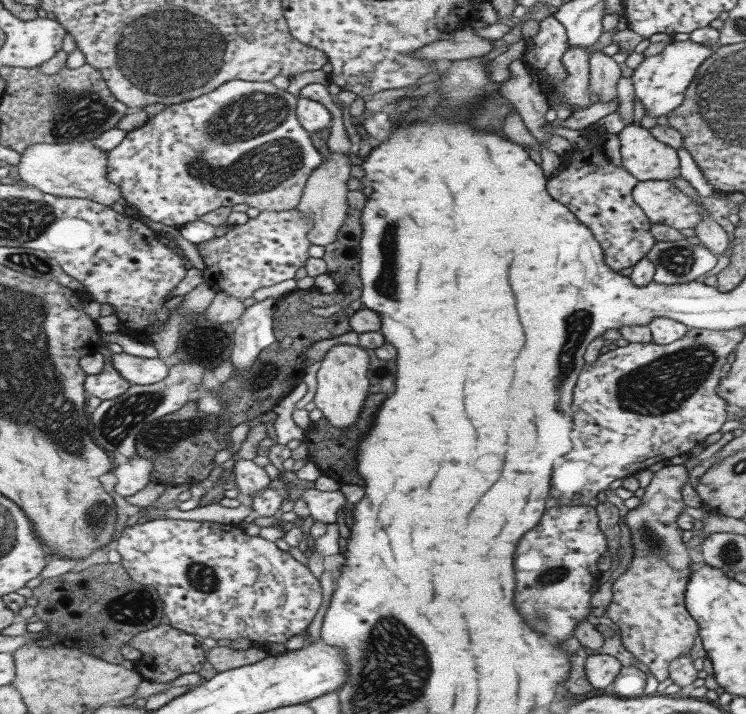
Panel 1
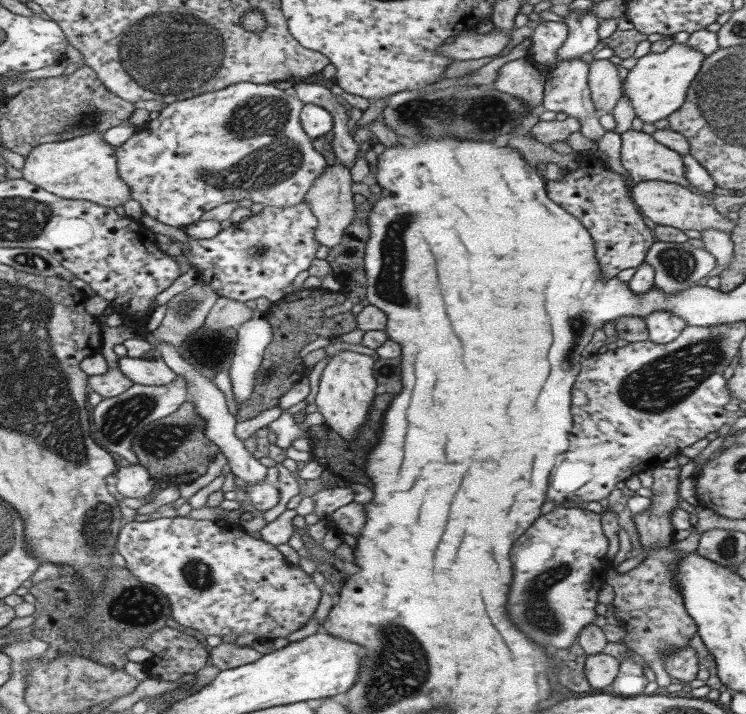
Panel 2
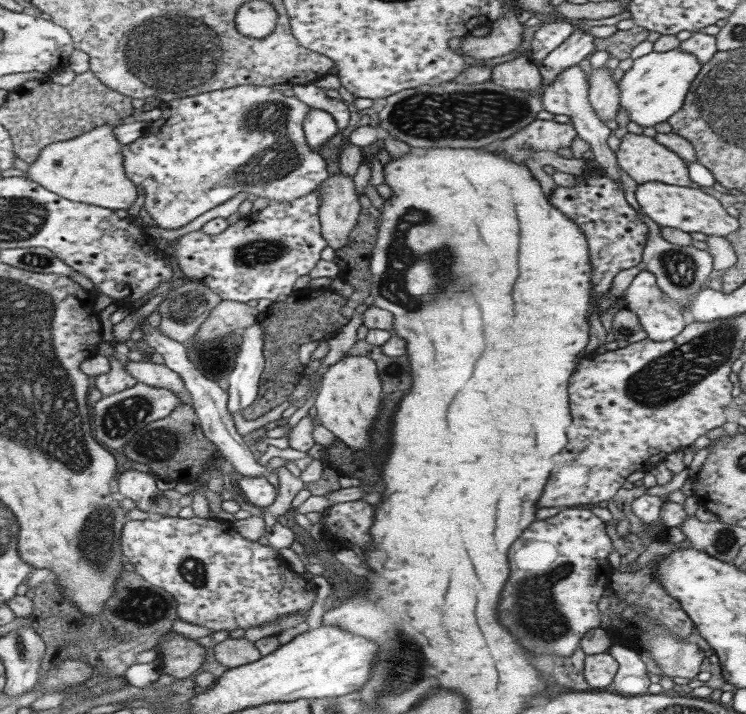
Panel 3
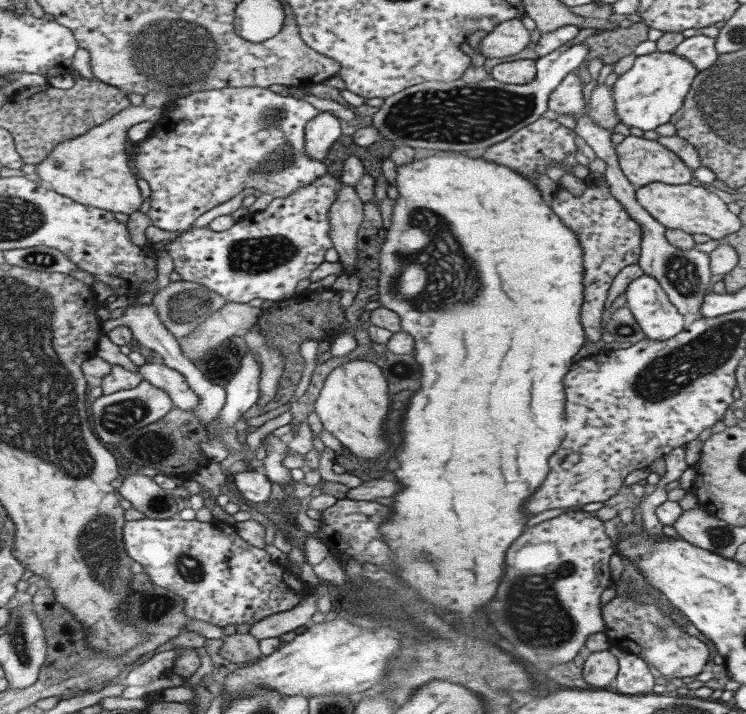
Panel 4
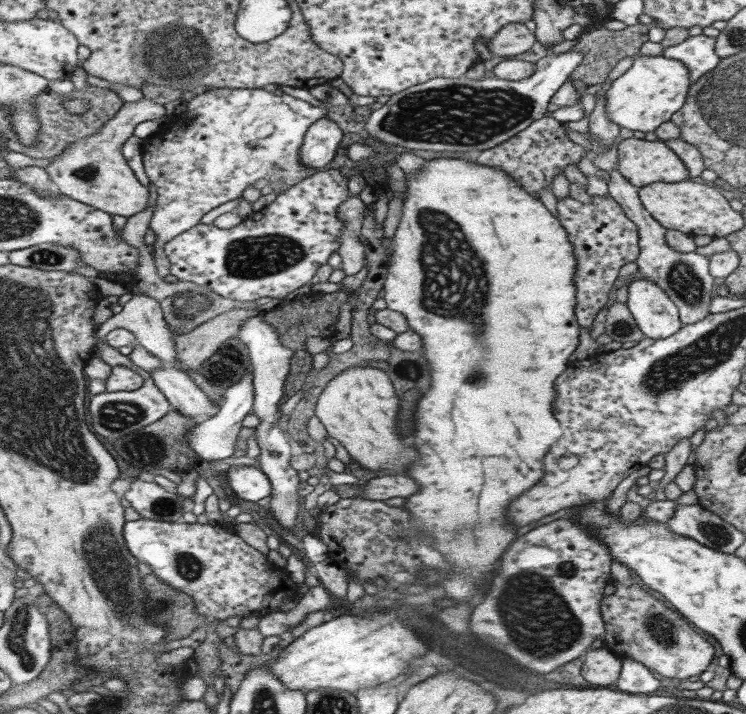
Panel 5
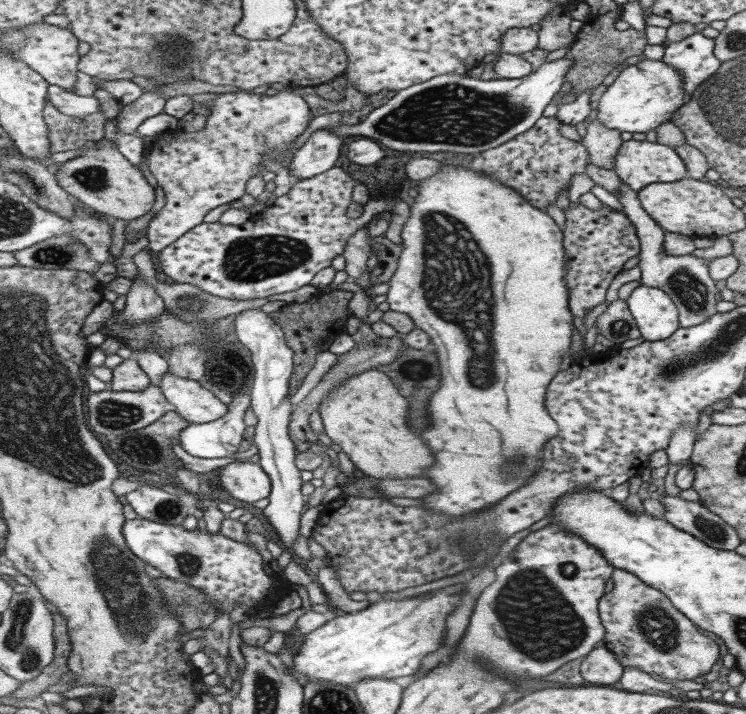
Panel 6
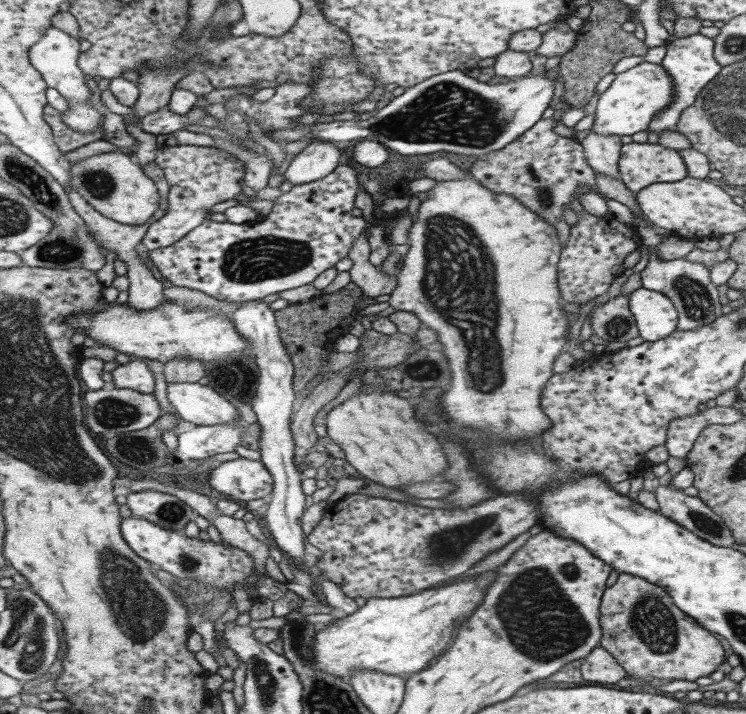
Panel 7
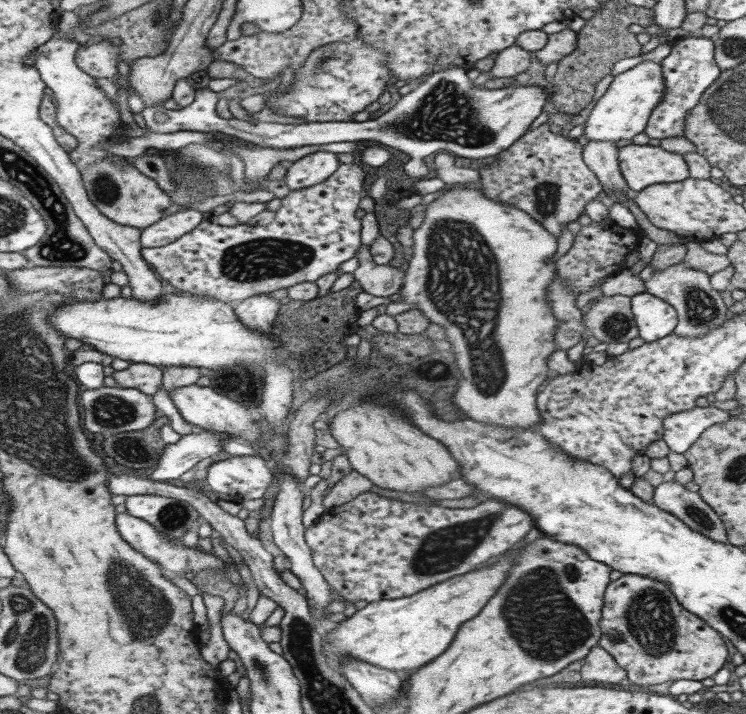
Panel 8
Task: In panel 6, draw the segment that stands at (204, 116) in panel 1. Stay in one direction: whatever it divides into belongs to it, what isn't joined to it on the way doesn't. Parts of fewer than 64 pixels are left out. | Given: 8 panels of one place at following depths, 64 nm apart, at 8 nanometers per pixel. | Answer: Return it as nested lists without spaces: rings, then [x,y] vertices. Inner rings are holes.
[[[288,86],[291,89],[279,91],[276,96],[266,94],[252,94],[252,92],[226,92],[216,96],[214,100],[206,102],[210,109],[210,116],[206,118],[206,125],[200,131],[186,132],[180,128],[160,133],[154,137],[147,154],[148,170],[158,181],[159,188],[164,192],[166,203],[158,211],[147,226],[146,234],[149,238],[149,250],[160,253],[171,242],[180,238],[203,223],[204,216],[220,204],[238,200],[244,193],[246,183],[258,173],[264,171],[264,160],[282,161],[288,149],[304,134],[308,124],[312,122],[312,112],[304,98],[305,94],[316,94],[313,87]]]

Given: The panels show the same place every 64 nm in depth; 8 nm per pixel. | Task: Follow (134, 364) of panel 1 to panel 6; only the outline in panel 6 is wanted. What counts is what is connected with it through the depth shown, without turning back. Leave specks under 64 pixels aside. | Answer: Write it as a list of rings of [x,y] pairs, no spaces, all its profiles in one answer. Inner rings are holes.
[[[167,371],[162,376],[159,387],[169,407],[191,423],[209,423],[227,413],[227,404],[202,387],[198,381],[185,379]]]

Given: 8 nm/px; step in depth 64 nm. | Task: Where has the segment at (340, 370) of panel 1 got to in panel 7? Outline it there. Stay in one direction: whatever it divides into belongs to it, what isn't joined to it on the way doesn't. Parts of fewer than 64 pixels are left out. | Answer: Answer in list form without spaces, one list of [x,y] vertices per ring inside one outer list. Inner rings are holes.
[[[368,370],[361,378],[358,392],[334,406],[323,419],[327,435],[344,450],[345,459],[362,477],[388,488],[426,482],[442,474],[448,462],[434,436],[420,430],[410,402],[391,391],[376,370]]]

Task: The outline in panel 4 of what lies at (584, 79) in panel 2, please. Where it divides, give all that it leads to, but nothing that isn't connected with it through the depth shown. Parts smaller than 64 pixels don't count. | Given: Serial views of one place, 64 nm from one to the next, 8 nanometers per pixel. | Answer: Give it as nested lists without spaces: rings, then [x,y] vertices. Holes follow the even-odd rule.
[[[572,72],[566,76],[559,86],[556,86],[548,98],[548,109],[559,113],[560,115],[574,115],[576,118],[575,133],[584,138],[586,144],[594,150],[596,156],[606,162],[606,173],[604,178],[608,184],[610,192],[621,202],[625,204],[631,217],[638,221],[643,228],[643,237],[641,242],[641,255],[639,258],[639,266],[647,275],[655,278],[664,292],[668,295],[670,302],[676,307],[679,314],[686,316],[694,314],[698,318],[700,315],[700,305],[702,304],[704,295],[712,292],[710,282],[712,273],[710,268],[711,258],[708,254],[697,250],[681,250],[680,248],[668,243],[664,237],[665,226],[660,224],[647,210],[644,210],[640,203],[636,200],[636,186],[633,186],[622,173],[617,159],[617,152],[614,144],[610,140],[611,132],[605,128],[595,125],[590,120],[589,114],[584,112],[586,102],[584,102],[584,86],[577,72]]]

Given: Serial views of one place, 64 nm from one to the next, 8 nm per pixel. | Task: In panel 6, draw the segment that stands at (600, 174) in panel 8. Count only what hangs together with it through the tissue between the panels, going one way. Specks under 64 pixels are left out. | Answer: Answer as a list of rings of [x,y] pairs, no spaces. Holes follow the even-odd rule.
[[[598,117],[594,118],[587,125],[587,134],[581,141],[587,148],[589,161],[598,168],[615,170],[612,162],[615,162],[617,150],[623,141],[620,134],[618,129],[608,128]]]

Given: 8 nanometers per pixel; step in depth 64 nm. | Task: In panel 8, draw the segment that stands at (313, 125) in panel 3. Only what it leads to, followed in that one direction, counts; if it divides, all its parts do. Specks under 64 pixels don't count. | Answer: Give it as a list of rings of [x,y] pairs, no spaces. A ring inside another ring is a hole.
[[[317,151],[307,154],[287,166],[286,186],[295,191],[324,182],[340,166],[336,153]]]

